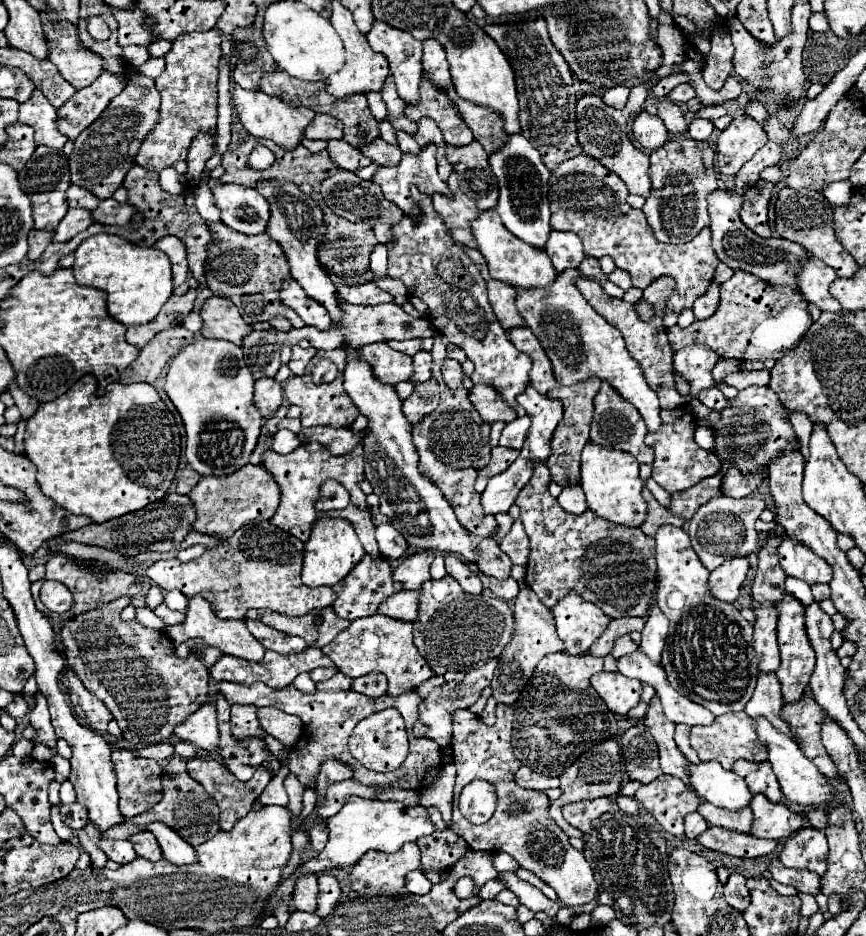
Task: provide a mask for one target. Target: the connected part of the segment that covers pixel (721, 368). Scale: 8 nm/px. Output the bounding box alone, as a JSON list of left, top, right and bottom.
[714,360,740,382]

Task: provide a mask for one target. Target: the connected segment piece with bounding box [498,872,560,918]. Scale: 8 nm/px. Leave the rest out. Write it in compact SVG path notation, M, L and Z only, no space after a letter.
M502 872L502 874L498 874L498 880L504 882L506 888L512 890L512 892L518 896L520 904L526 906L528 910L532 910L532 912L546 912L546 914L552 916L552 918L556 916L556 912L558 912L560 906L558 906L556 902L548 900L548 898L546 898L538 888L534 888L532 884L522 882L514 872Z

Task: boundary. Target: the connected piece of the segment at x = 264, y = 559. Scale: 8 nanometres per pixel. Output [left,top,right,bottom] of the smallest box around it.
[146,522,336,620]

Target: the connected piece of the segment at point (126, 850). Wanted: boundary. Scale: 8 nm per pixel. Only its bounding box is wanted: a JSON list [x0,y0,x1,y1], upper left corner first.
[100,838,136,864]

